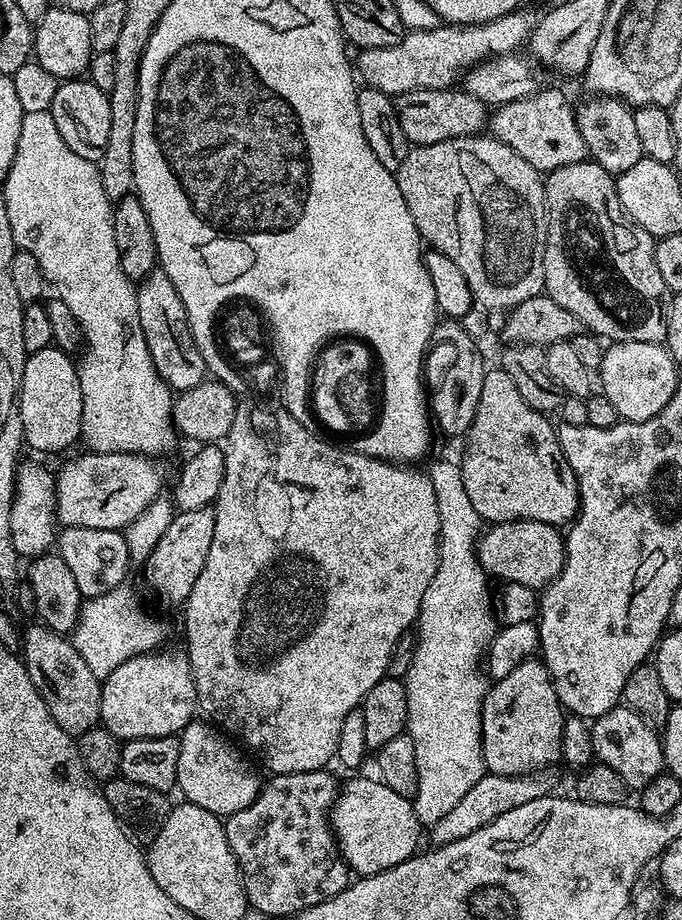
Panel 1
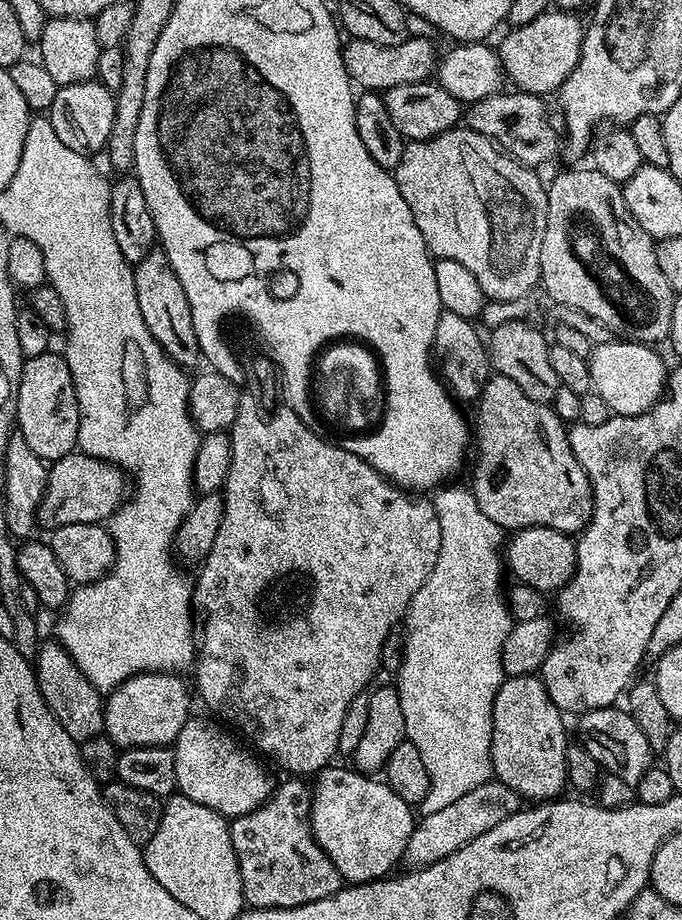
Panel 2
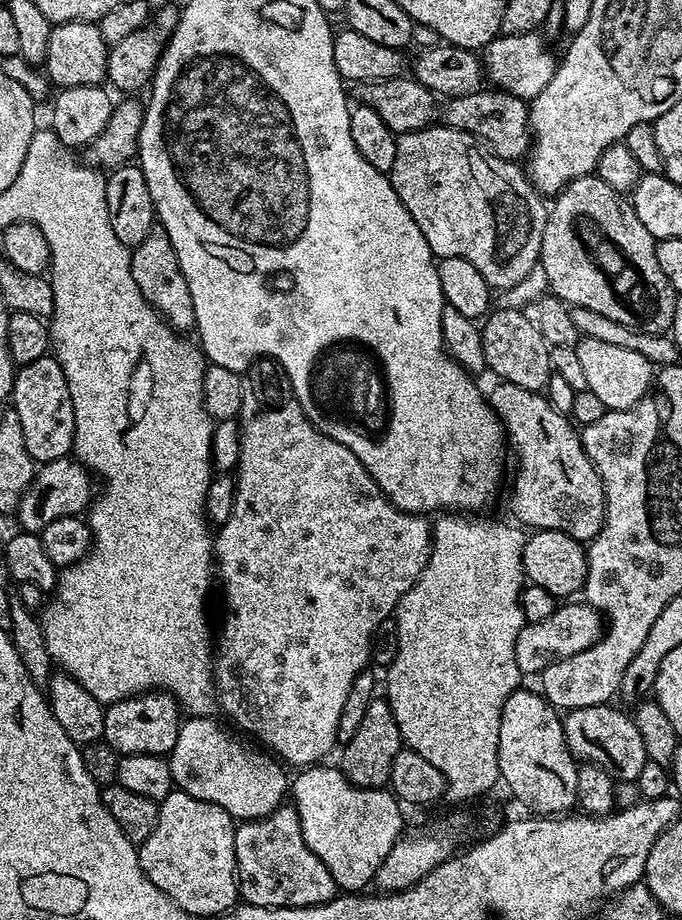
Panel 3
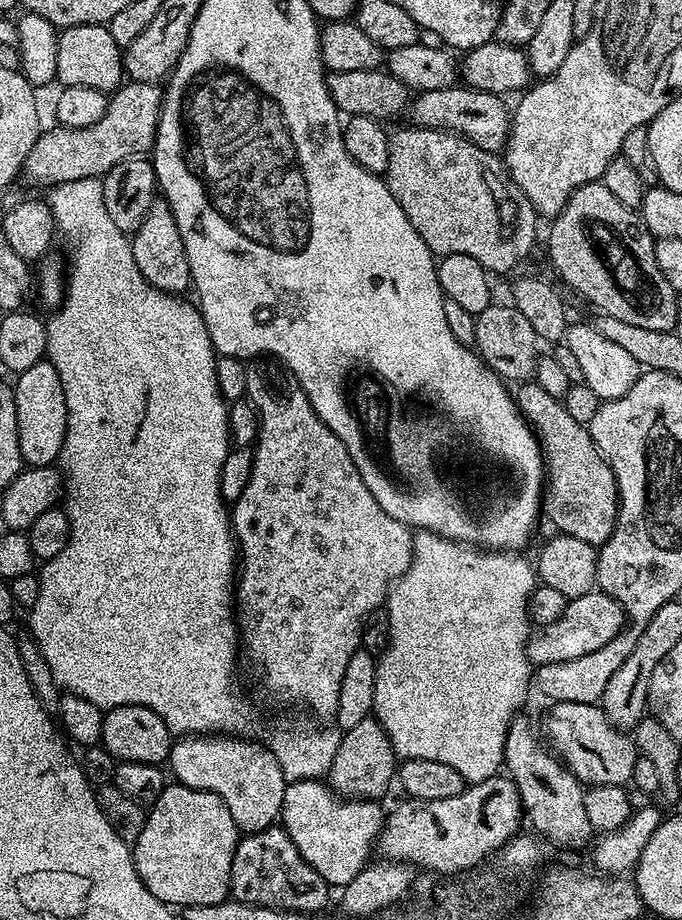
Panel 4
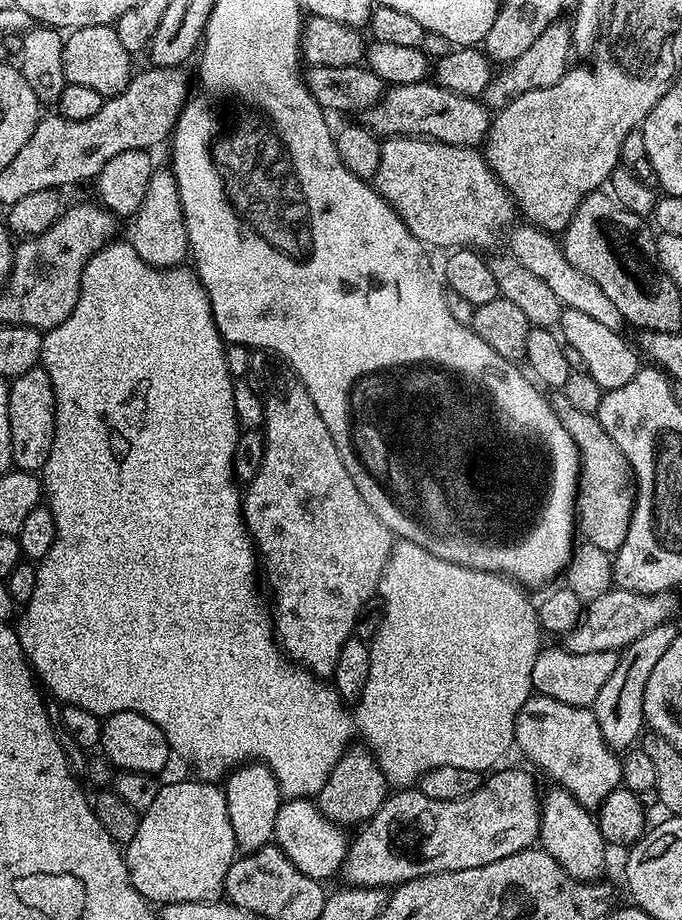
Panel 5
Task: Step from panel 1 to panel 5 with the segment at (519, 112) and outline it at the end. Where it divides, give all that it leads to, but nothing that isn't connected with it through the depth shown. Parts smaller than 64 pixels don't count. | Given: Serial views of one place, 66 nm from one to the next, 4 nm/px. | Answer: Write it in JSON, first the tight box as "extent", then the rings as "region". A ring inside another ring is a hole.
{"extent":[362,80,492,149],"region":[[[423,80],[413,84],[394,84],[385,91],[381,100],[363,113],[362,123],[381,138],[390,136],[420,136],[424,140],[437,140],[450,146],[479,149],[488,138],[488,128],[492,125],[490,109],[483,99],[475,96],[454,94],[454,90],[446,90],[441,84]]]}

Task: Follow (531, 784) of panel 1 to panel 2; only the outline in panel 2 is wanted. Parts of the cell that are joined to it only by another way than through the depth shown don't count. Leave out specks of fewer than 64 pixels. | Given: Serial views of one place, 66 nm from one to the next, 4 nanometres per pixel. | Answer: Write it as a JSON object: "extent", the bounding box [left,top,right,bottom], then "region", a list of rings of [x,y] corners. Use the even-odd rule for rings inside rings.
{"extent":[403,779,522,869],"region":[[[490,779],[482,786],[470,790],[470,794],[462,794],[462,798],[450,802],[450,806],[443,810],[433,807],[421,820],[419,817],[410,834],[410,842],[406,842],[403,863],[408,863],[409,869],[430,866],[454,854],[454,850],[462,850],[466,842],[474,842],[474,838],[486,834],[486,830],[494,830],[498,822],[506,822],[506,818],[521,811],[521,808],[522,797],[517,792],[510,790],[510,786],[498,779]]]}

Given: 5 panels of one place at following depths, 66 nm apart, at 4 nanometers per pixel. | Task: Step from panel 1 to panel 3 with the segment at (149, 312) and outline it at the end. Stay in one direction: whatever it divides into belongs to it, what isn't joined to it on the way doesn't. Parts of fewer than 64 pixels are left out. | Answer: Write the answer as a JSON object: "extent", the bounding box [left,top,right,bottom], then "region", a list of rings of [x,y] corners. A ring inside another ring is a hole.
{"extent":[131,230,196,334],"region":[[[153,230],[142,238],[138,247],[131,249],[132,273],[134,282],[138,282],[138,290],[142,290],[142,298],[153,310],[164,317],[168,327],[188,334],[196,327],[194,318],[194,298],[190,298],[190,286],[186,286],[186,278],[182,274],[182,266],[178,266],[178,254],[174,254],[174,246],[163,230]]]}

